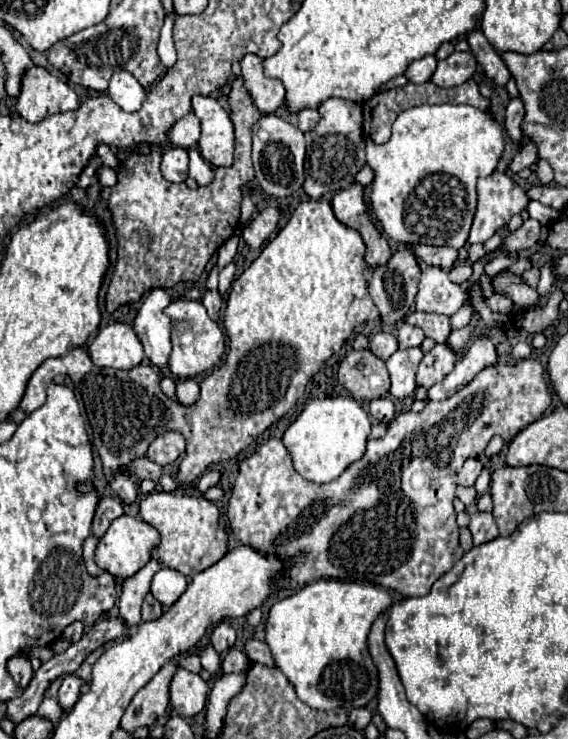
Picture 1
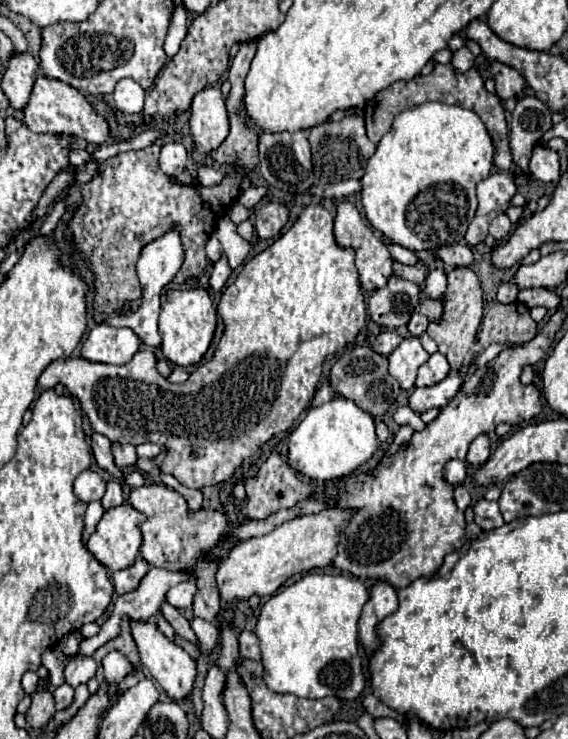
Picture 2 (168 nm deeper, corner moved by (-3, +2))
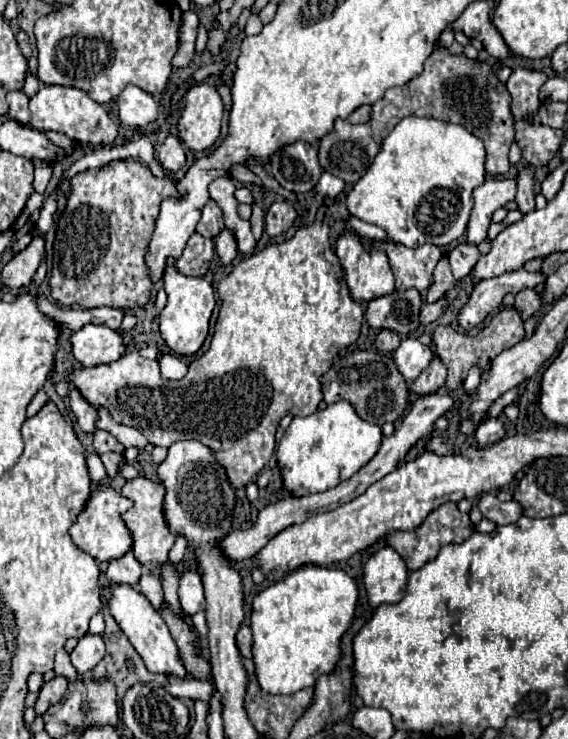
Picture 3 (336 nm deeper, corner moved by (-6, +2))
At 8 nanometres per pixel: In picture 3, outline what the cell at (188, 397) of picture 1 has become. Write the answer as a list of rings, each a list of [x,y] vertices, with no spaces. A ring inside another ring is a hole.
[[[163,354],[159,366],[161,366],[161,376],[165,380],[181,380],[187,374],[187,364],[173,354]]]

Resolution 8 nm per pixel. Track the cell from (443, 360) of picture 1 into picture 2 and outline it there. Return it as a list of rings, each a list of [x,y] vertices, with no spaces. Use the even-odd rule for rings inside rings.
[[[436,352],[430,356],[430,360],[418,370],[418,378],[416,378],[416,386],[434,386],[438,384],[440,380],[444,380],[450,372],[450,366],[448,366],[448,360]]]

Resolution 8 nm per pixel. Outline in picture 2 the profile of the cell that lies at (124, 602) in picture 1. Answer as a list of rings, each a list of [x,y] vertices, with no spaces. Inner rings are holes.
[[[140,556],[134,560],[132,566],[112,572],[112,584],[116,588],[118,594],[126,594],[130,590],[134,590],[138,586],[138,582],[142,580],[142,576],[150,570],[150,566],[146,564],[146,560],[142,560]]]

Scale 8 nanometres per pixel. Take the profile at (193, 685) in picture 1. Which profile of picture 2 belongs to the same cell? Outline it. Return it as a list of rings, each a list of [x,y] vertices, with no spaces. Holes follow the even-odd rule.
[[[130,620],[130,628],[140,652],[140,662],[150,672],[154,682],[158,682],[158,686],[162,686],[172,700],[186,698],[192,692],[192,684],[196,678],[196,662],[190,658],[190,654],[176,646],[170,638],[166,638],[160,628],[150,620]]]

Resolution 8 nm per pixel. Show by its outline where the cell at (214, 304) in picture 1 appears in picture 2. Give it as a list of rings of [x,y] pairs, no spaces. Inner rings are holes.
[[[222,254],[222,258],[218,260],[218,262],[214,262],[214,272],[212,272],[212,276],[210,276],[210,286],[218,292],[218,290],[222,290],[224,288],[224,284],[226,284],[226,280],[228,280],[228,276],[230,276],[230,266],[228,266],[228,260],[226,260],[226,256]]]

